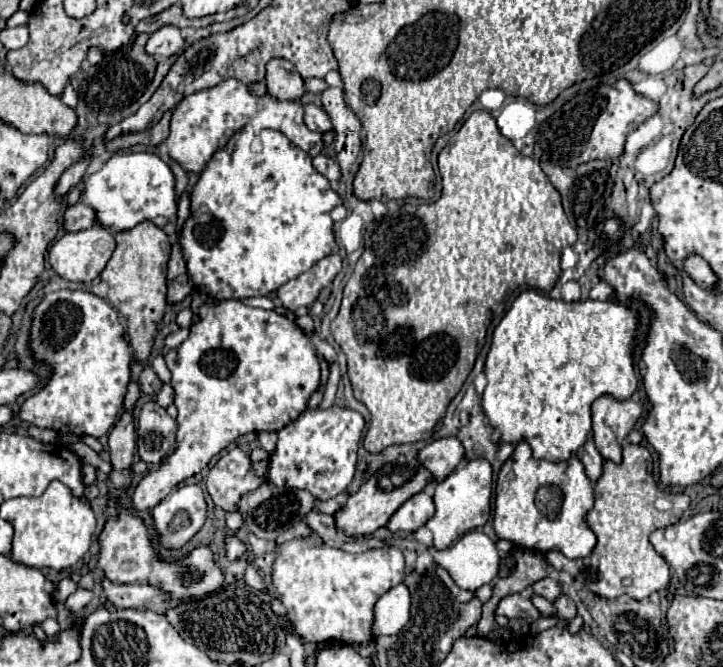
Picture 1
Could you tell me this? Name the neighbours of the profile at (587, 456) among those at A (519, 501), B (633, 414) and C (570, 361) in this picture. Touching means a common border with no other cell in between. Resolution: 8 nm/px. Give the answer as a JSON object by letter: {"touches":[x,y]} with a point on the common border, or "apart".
{"A":{"touches":[584,469]},"B":{"touches":[597,448]},"C":{"touches":[583,444]}}

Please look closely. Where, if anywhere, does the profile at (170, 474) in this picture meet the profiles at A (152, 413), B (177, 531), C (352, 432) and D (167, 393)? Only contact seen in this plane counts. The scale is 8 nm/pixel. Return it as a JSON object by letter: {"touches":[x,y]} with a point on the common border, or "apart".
{"A":{"touches":[173,448]},"B":{"touches":[166,497]},"C":{"touches":[292,420]},"D":{"touches":[174,392]}}

